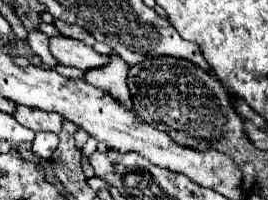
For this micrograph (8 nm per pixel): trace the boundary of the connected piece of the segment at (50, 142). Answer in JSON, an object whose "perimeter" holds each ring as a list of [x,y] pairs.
{"perimeter":[[[38,133],[32,143],[32,151],[42,159],[50,159],[56,147],[58,147],[58,137],[54,137],[54,133]]]}

